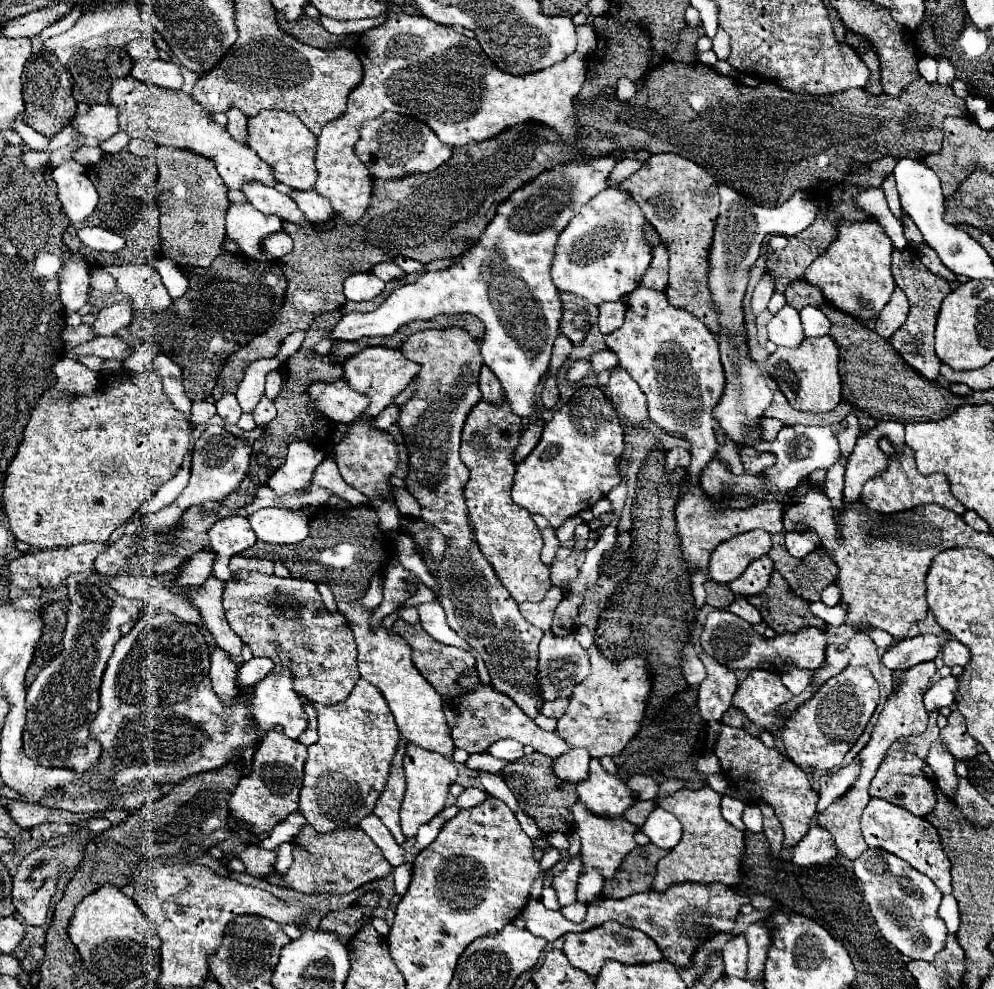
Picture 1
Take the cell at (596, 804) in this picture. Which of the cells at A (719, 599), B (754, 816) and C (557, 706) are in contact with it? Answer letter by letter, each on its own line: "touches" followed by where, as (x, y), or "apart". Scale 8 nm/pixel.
A: apart
B: apart
C: apart

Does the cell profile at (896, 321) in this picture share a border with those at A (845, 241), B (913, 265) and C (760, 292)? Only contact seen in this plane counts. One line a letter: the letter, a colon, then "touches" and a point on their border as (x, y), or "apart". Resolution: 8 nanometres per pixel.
A: touches (886, 303)
B: touches (908, 311)
C: apart

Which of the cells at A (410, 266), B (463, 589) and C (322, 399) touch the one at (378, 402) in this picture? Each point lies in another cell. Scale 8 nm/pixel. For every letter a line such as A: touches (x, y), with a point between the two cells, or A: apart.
A: apart
B: touches (411, 360)
C: touches (358, 392)

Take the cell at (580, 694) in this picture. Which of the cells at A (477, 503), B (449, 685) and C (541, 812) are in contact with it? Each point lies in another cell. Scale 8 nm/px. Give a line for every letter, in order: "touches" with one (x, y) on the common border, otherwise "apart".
A: apart
B: touches (561, 738)
C: apart

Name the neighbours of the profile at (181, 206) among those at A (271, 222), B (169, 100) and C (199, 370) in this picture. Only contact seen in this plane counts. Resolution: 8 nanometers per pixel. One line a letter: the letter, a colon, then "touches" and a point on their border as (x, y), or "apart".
A: touches (224, 220)
B: touches (201, 157)
C: touches (203, 266)

